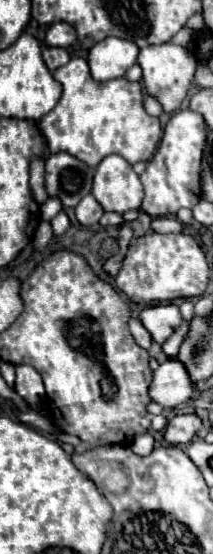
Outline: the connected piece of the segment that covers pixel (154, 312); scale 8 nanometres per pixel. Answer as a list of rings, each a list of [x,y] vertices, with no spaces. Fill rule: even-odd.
[[[161,304],[161,306],[145,308],[139,318],[157,344],[163,344],[175,332],[175,328],[183,324],[183,316],[179,312],[179,306],[175,304]]]

